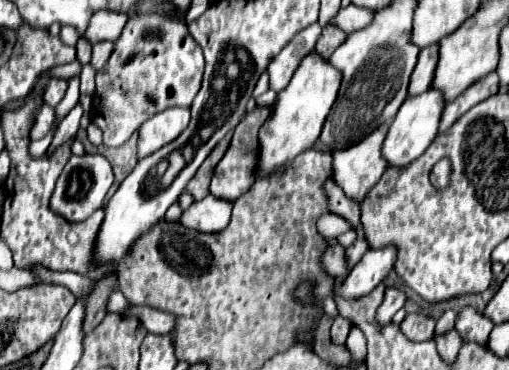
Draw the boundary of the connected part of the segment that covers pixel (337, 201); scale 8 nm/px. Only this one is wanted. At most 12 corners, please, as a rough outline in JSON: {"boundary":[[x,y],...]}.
{"boundary":[[333,176],[325,182],[329,212],[359,224],[359,204],[345,196]]}

